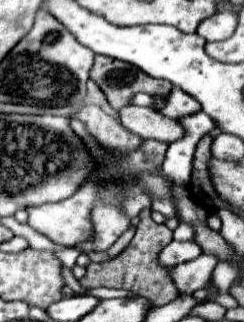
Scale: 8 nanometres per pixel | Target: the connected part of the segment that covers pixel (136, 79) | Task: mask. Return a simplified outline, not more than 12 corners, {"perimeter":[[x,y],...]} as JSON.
{"perimeter":[[96,55],[90,79],[118,111],[136,93],[166,97],[172,83]]}

